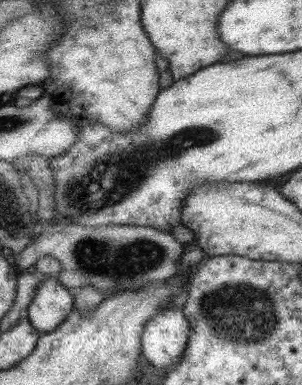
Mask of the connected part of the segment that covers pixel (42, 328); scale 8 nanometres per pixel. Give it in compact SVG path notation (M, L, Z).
M39 276L40 282L36 285L32 299L26 307L26 320L29 324L40 333L48 333L56 329L67 316L67 313L73 311L73 296L71 291L68 291L64 286L59 284L55 278L47 276Z

